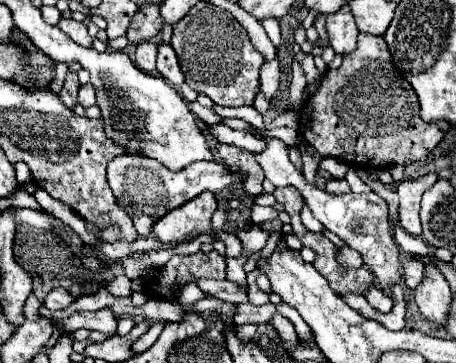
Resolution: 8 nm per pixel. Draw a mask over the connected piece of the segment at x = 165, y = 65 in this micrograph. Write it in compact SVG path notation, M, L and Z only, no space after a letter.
M166 43L158 45L158 71L174 87L180 87L184 83L184 73L182 73L182 69L178 65L176 53L172 51L172 45L166 45Z

